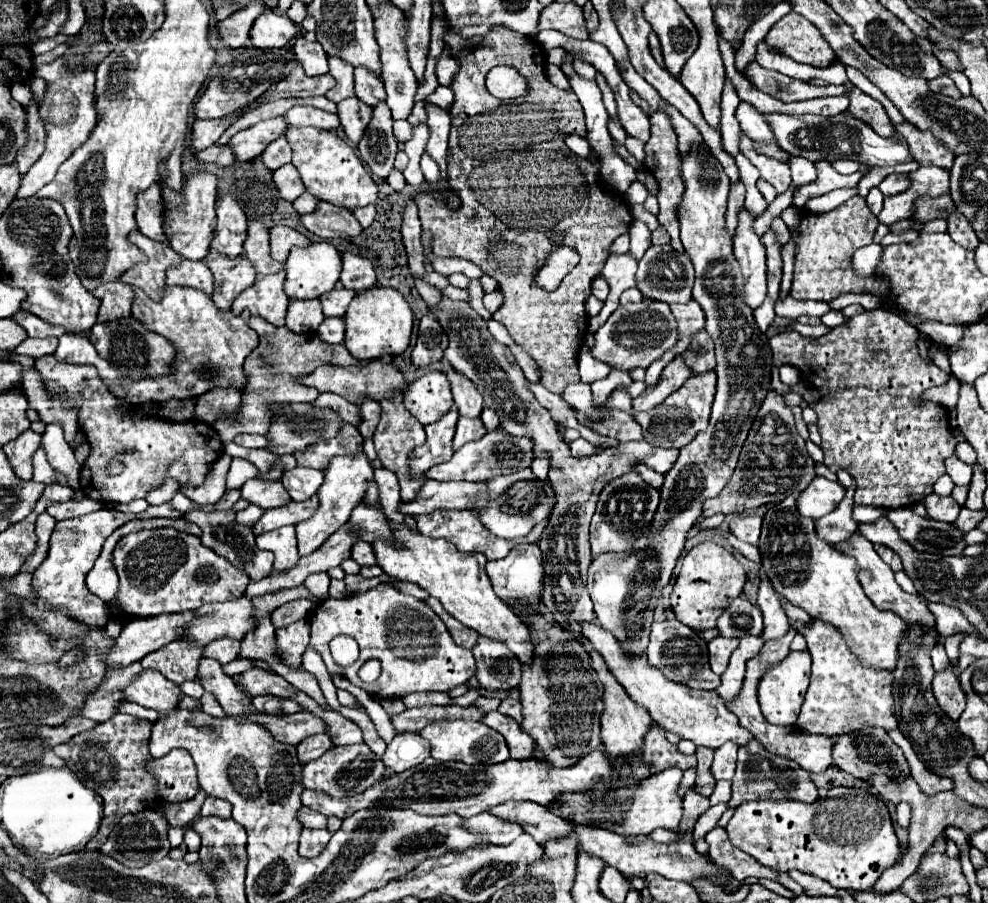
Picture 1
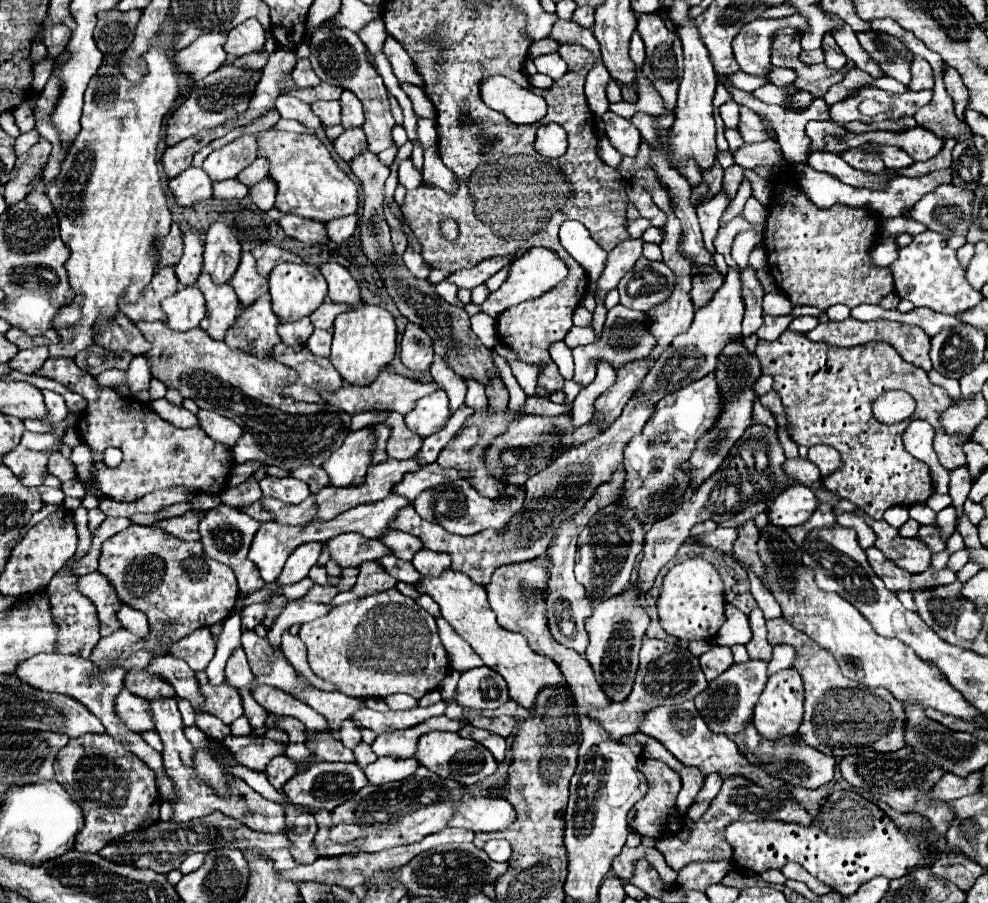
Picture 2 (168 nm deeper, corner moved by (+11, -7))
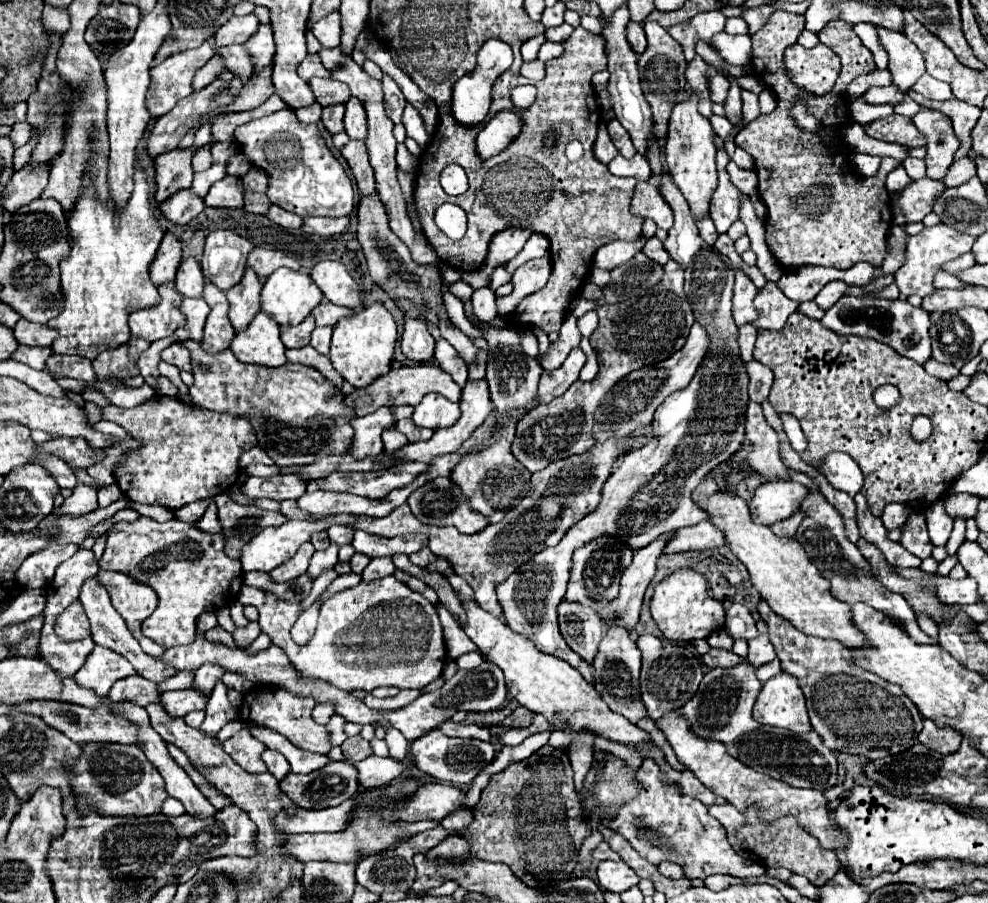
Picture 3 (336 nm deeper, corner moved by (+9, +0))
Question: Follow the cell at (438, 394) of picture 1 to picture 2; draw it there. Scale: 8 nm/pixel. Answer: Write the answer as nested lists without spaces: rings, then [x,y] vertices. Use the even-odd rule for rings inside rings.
[[[436,390],[424,398],[420,398],[416,402],[416,408],[412,412],[408,412],[406,416],[406,424],[408,428],[418,434],[420,438],[426,438],[430,434],[440,432],[448,418],[450,418],[450,410],[448,410],[448,396],[444,390]]]

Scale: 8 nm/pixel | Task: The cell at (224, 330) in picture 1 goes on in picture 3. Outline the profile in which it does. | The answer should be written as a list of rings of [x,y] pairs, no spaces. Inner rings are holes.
[[[186,339],[178,343],[186,347],[192,357],[194,385],[190,387],[190,397],[204,409],[246,417],[256,431],[258,447],[264,449],[276,465],[308,465],[326,455],[346,453],[346,447],[350,445],[350,437],[354,435],[350,421],[356,417],[356,413],[352,407],[348,407],[342,401],[344,399],[342,391],[332,387],[332,383],[324,379],[314,367],[306,367],[290,361],[284,363],[282,367],[250,365],[238,361],[230,349],[218,353],[206,353],[198,341]]]

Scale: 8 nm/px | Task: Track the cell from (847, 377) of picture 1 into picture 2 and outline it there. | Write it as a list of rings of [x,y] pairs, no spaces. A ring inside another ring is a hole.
[[[786,330],[774,342],[758,340],[754,354],[762,372],[774,378],[774,390],[780,394],[788,424],[792,426],[792,440],[804,446],[826,444],[840,452],[844,466],[824,478],[824,486],[840,498],[854,502],[870,518],[880,520],[884,510],[896,504],[912,506],[926,502],[934,492],[928,466],[904,450],[902,432],[910,420],[920,418],[936,428],[934,450],[942,466],[948,466],[948,470],[966,466],[962,446],[970,436],[946,434],[940,424],[940,416],[952,406],[952,400],[940,386],[928,382],[924,370],[904,362],[890,344],[868,342],[854,348],[836,348],[812,342],[800,332]],[[892,388],[908,392],[916,400],[916,410],[904,422],[886,426],[874,420],[872,402],[878,394]]]

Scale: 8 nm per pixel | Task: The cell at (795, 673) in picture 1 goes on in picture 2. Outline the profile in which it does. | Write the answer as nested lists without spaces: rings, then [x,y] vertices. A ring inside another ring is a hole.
[[[786,668],[780,670],[778,674],[774,674],[772,678],[768,678],[764,692],[760,694],[756,706],[754,706],[754,724],[756,730],[768,738],[768,740],[778,740],[784,736],[794,736],[798,732],[804,708],[804,690],[802,690],[802,678],[794,668]]]

